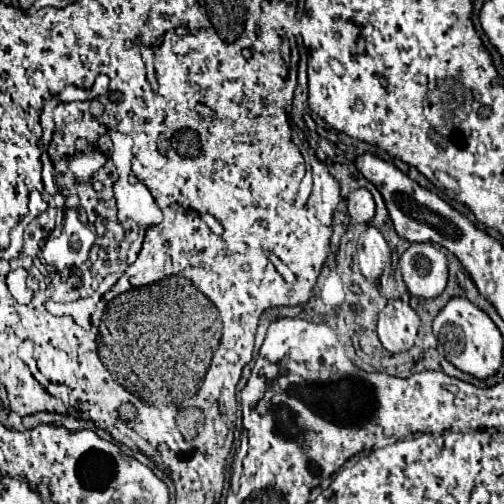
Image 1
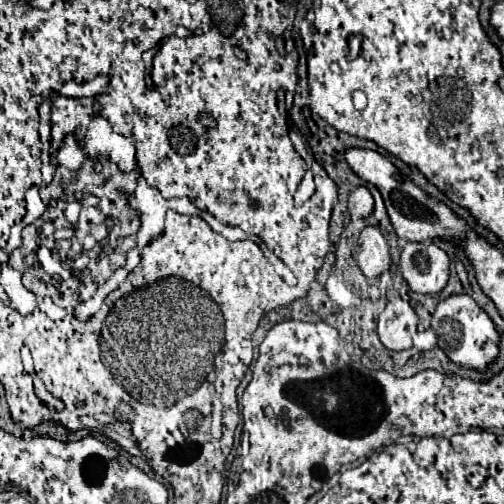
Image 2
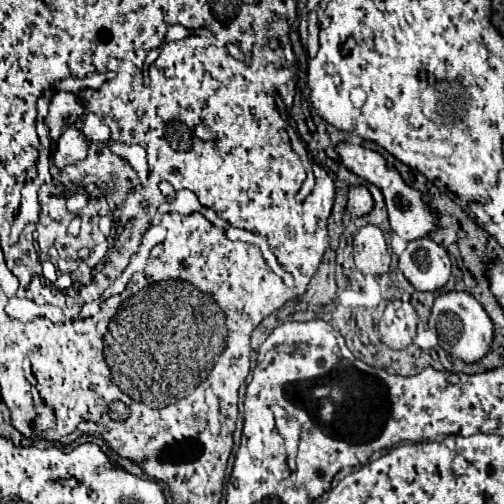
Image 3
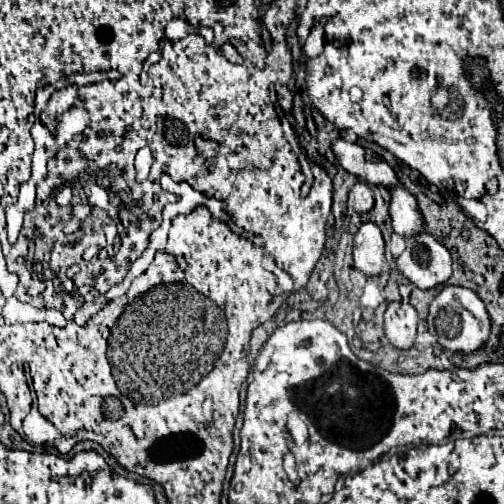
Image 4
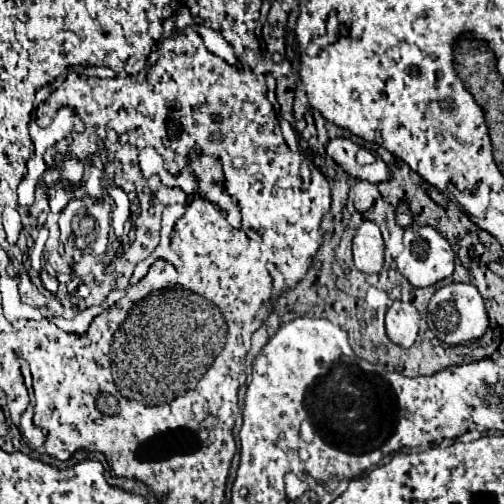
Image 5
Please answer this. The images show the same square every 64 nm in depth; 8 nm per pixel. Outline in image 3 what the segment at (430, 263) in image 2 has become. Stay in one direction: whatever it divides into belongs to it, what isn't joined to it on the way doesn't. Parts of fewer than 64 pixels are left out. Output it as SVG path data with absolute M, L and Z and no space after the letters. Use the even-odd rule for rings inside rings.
M424 236L408 242L398 260L398 268L416 290L440 290L450 278L450 256L432 238Z

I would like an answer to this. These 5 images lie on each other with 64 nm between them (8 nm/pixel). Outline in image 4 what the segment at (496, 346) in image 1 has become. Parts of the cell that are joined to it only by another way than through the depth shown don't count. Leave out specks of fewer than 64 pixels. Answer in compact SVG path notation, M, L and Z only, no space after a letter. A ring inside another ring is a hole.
M444 286L434 296L428 312L428 326L436 328L438 342L452 352L476 352L490 334L490 318L484 302L476 292L464 286Z

